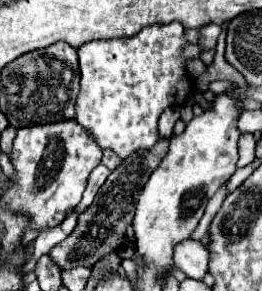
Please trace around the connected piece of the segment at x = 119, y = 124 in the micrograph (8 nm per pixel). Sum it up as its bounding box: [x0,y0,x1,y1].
[76,22,188,158]

